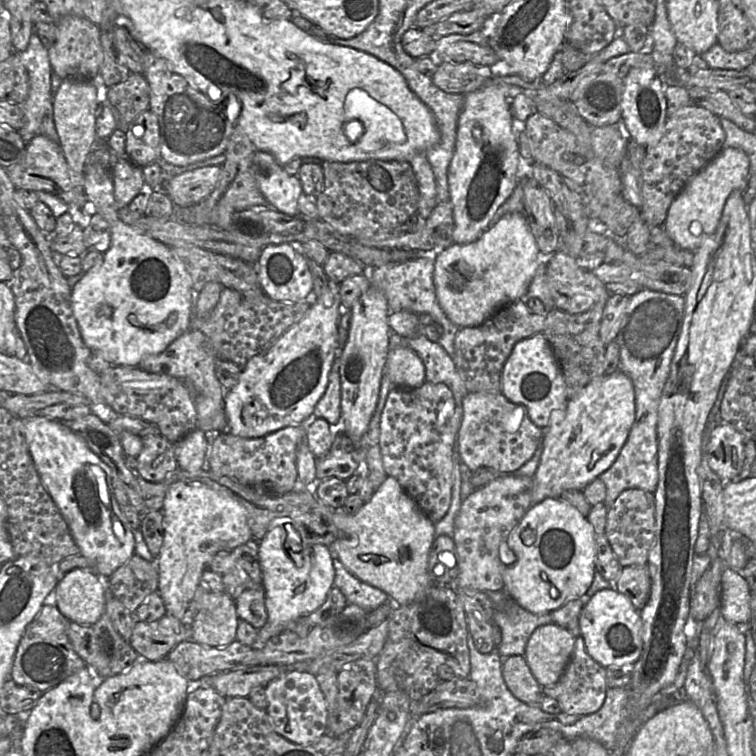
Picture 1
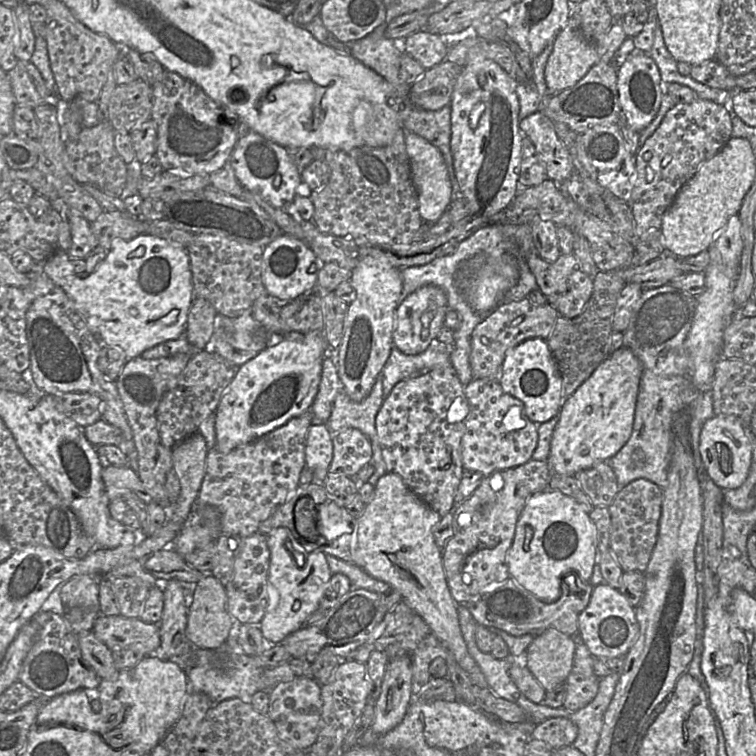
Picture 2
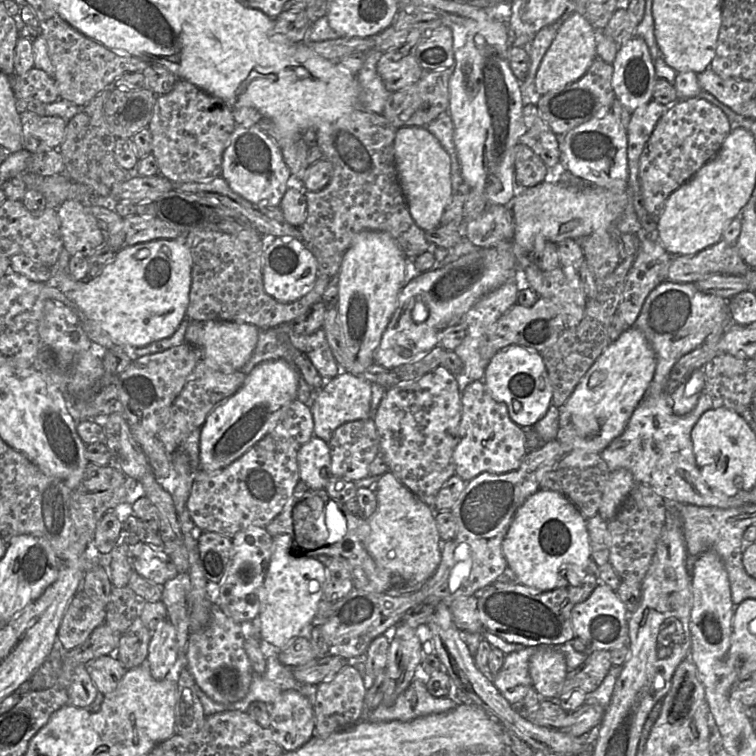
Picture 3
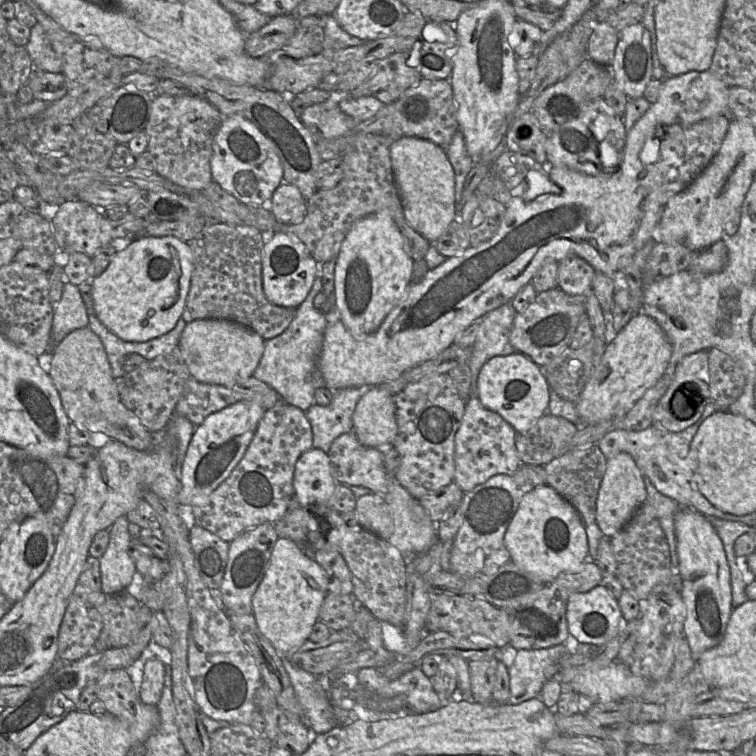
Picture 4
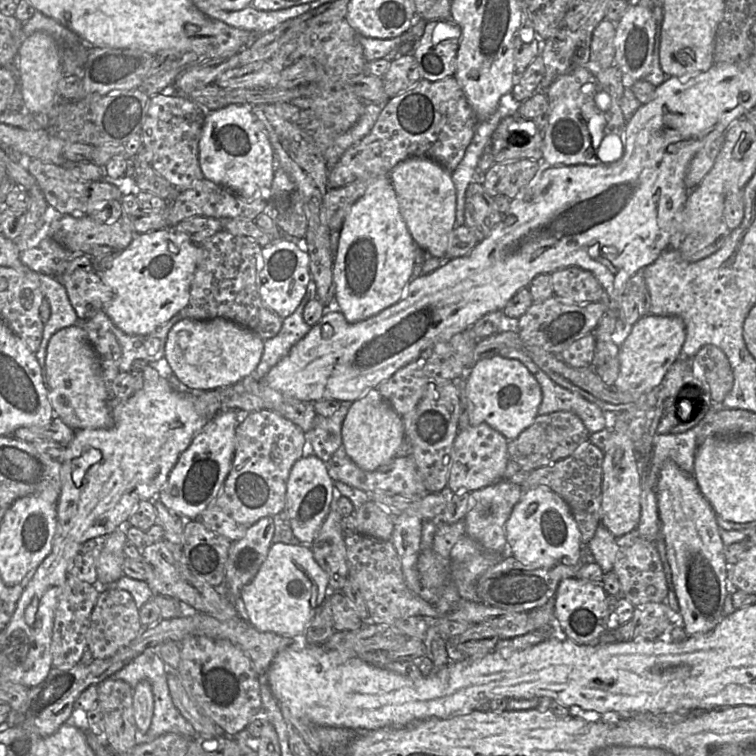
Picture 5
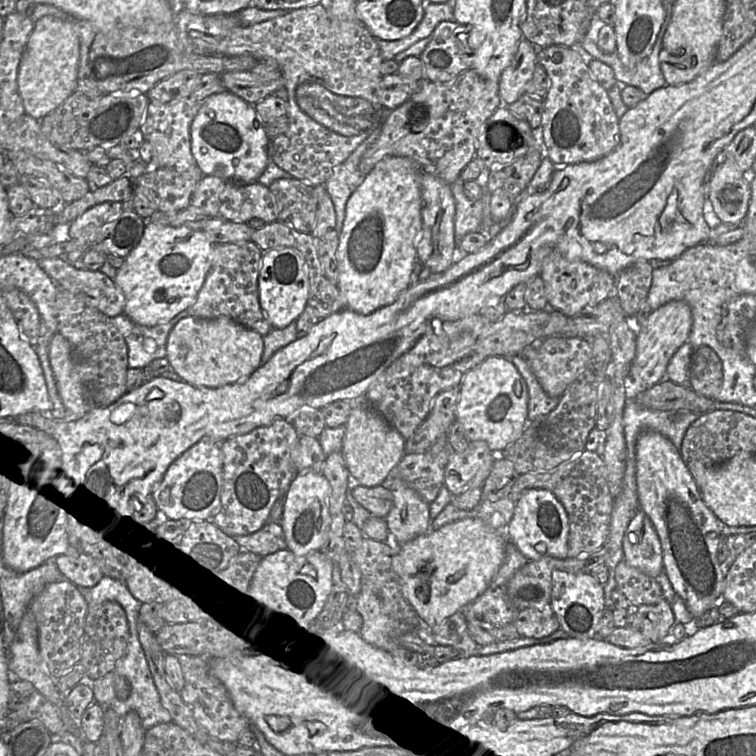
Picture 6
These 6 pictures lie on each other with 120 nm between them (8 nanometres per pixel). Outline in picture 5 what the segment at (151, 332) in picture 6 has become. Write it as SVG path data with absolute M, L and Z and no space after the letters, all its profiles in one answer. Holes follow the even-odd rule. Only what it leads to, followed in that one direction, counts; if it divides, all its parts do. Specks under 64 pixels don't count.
M104 311L97 312L90 319L94 324L115 335L121 348L119 371L123 373L131 371L131 366L135 360L156 363L163 359L168 332L175 323L183 318L176 314L148 335L129 335L124 333L113 324Z

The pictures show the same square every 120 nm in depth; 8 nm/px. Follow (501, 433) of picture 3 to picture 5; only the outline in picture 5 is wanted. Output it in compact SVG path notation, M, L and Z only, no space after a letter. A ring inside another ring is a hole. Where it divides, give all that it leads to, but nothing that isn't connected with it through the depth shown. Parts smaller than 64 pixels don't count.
M487 423L459 430L452 448L452 463L447 486L454 494L472 492L503 479L509 461L508 440Z

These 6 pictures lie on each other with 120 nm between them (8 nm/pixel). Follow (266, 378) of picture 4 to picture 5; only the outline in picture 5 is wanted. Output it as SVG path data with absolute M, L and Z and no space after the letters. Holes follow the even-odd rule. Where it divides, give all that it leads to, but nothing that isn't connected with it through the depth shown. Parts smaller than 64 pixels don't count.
M310 281L308 290L295 312L283 319L280 331L276 336L264 340L264 351L260 363L250 376L264 379L270 369L275 366L290 349L311 329L303 319L303 309L309 300L316 297L316 286Z

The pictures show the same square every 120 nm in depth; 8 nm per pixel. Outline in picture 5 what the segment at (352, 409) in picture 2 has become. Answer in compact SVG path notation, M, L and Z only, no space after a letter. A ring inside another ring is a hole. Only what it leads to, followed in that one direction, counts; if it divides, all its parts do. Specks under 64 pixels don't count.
M342 401L340 408L331 417L317 414L311 430L306 433L313 453L326 464L342 446L342 426L351 404Z

